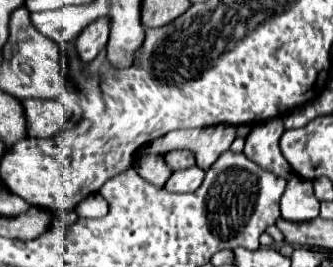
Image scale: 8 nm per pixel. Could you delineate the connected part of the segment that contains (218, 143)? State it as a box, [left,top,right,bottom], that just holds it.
[179,127,235,171]

